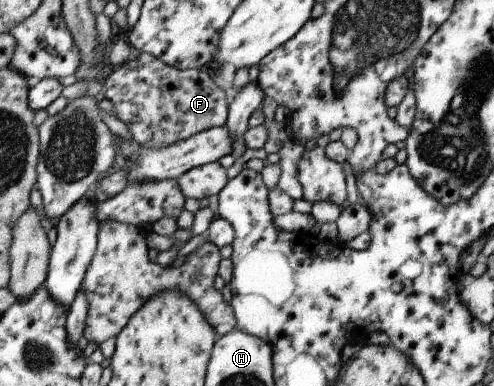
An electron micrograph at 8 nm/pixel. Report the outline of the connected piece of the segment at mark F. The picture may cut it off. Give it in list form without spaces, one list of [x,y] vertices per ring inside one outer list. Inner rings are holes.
[[[136,53],[128,63],[115,68],[105,80],[104,87],[104,98],[115,106],[111,115],[123,121],[137,147],[165,148],[174,145],[196,134],[225,126],[230,115],[228,96],[209,71],[201,68],[181,70],[149,53]]]

